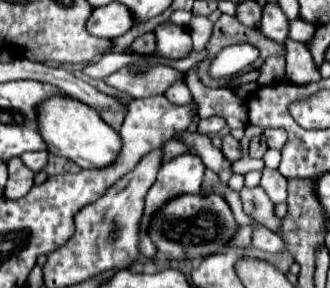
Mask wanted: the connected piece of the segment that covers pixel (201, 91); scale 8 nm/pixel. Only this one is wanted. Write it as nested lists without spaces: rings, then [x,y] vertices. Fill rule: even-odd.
[[[196,66],[186,72],[186,84],[194,96],[199,118],[220,116],[226,120],[230,128],[244,128],[246,126],[246,104],[232,90],[206,88],[204,84],[200,84],[194,70]]]

